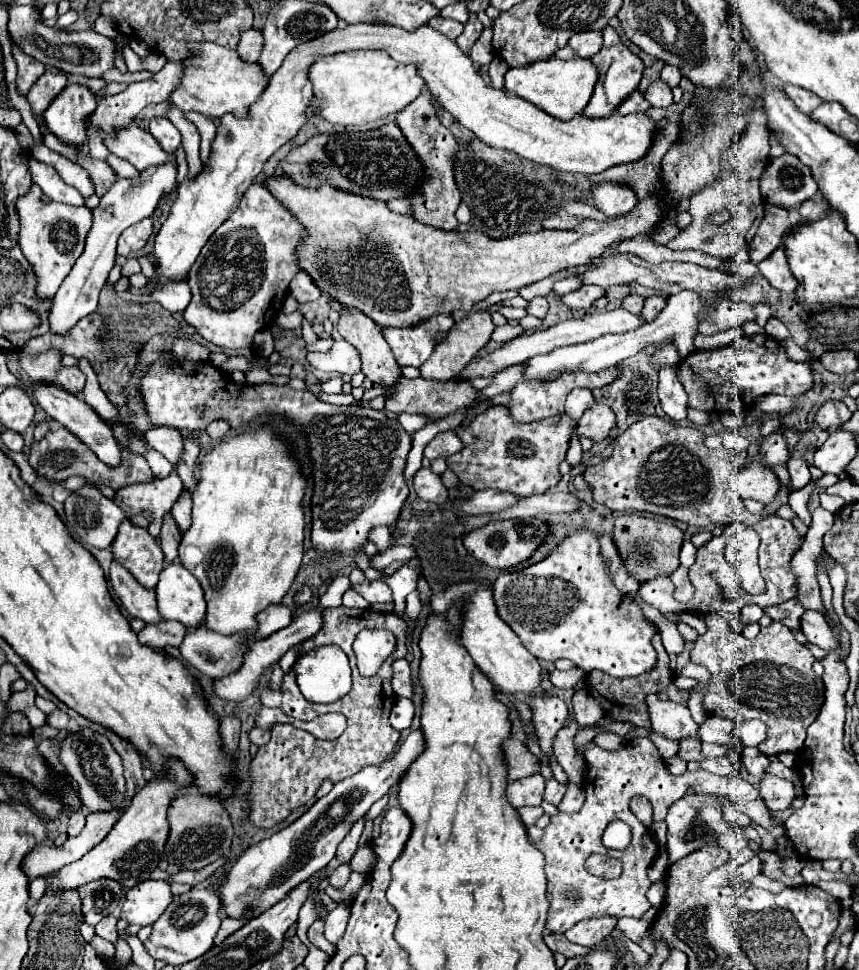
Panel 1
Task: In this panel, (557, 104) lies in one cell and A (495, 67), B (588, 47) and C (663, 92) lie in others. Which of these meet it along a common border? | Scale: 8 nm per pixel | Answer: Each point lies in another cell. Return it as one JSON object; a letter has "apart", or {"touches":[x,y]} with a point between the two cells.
{"A":{"touches":[504,78]},"B":{"touches":[583,57]},"C":"apart"}

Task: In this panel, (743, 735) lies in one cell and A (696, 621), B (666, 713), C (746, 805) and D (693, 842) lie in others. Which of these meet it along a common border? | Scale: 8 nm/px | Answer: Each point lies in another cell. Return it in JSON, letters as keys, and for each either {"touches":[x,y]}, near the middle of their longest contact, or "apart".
{"A":"apart","B":"apart","C":"apart","D":"apart"}

